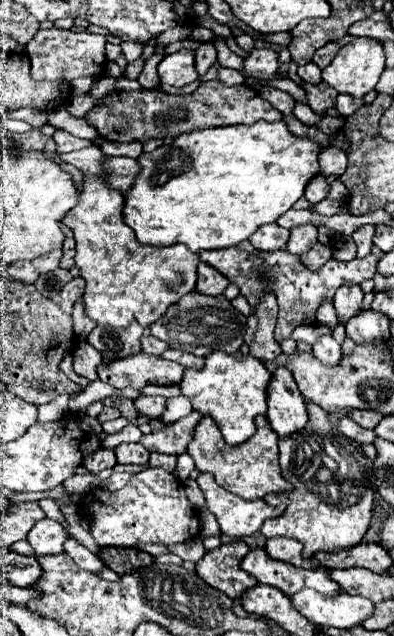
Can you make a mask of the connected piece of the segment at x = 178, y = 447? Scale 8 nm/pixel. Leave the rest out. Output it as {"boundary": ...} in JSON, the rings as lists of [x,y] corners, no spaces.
{"boundary":[[[192,411],[190,415],[182,417],[180,421],[166,425],[160,431],[152,431],[140,437],[140,445],[144,445],[150,453],[166,453],[166,455],[180,455],[186,451],[186,445],[192,441],[192,433],[196,423],[200,421],[200,413]]]}

